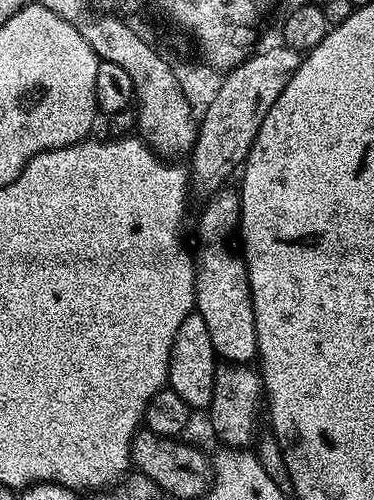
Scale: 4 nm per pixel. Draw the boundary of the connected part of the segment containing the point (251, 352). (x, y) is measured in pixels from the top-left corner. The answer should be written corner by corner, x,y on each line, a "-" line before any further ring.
221,188
209,196
212,198
196,225
194,309
202,315
202,319
206,319
206,331
210,331
210,343
216,348
217,358
228,363
252,363
258,357
258,335
248,282
248,265
236,238
240,224
240,194
235,188
228,188

